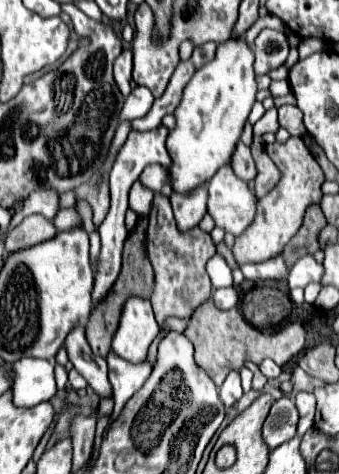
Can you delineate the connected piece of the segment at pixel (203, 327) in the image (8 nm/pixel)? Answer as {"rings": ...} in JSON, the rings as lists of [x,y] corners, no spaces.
{"rings":[[[212,298],[208,302],[204,302],[192,314],[190,324],[184,330],[184,334],[194,344],[196,364],[208,372],[208,376],[214,380],[216,386],[222,386],[222,382],[230,370],[240,370],[244,366],[244,362],[248,360],[248,356],[250,356],[250,362],[254,362],[254,364],[260,364],[264,358],[272,358],[278,366],[284,366],[294,354],[300,354],[300,350],[304,348],[304,340],[306,340],[306,332],[298,322],[288,324],[280,332],[272,332],[272,334],[260,332],[258,328],[254,328],[252,324],[248,324],[244,320],[244,316],[238,308],[218,310],[214,306]]]}

